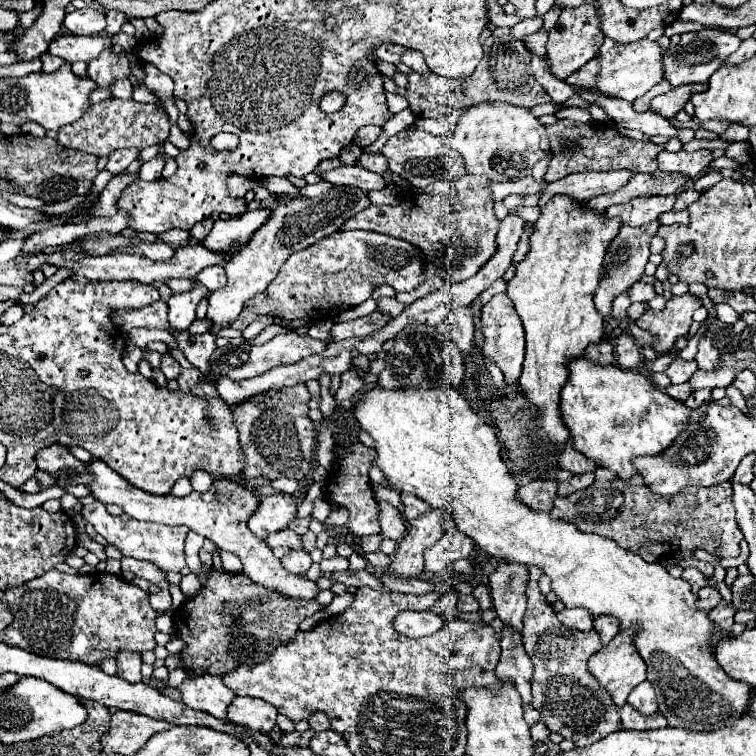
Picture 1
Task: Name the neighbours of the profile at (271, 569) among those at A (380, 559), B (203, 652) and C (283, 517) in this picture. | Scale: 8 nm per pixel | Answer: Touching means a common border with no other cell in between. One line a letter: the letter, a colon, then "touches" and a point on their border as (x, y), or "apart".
A: apart
B: touches (274, 591)
C: touches (249, 519)

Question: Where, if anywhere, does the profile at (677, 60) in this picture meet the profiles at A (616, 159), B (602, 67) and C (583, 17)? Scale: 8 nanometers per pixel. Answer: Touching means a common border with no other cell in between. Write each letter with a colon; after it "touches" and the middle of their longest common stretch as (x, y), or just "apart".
A: apart
B: touches (663, 65)
C: apart

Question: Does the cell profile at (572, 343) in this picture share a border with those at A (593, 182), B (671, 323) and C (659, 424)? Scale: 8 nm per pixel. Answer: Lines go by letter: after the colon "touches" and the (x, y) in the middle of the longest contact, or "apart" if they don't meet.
A: touches (565, 194)
B: apart
C: touches (560, 397)

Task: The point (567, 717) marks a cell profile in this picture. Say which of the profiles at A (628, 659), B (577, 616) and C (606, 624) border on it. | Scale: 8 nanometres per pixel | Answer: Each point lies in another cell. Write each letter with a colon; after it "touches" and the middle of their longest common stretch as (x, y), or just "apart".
A: touches (592, 674)
B: touches (571, 627)
C: touches (599, 636)

